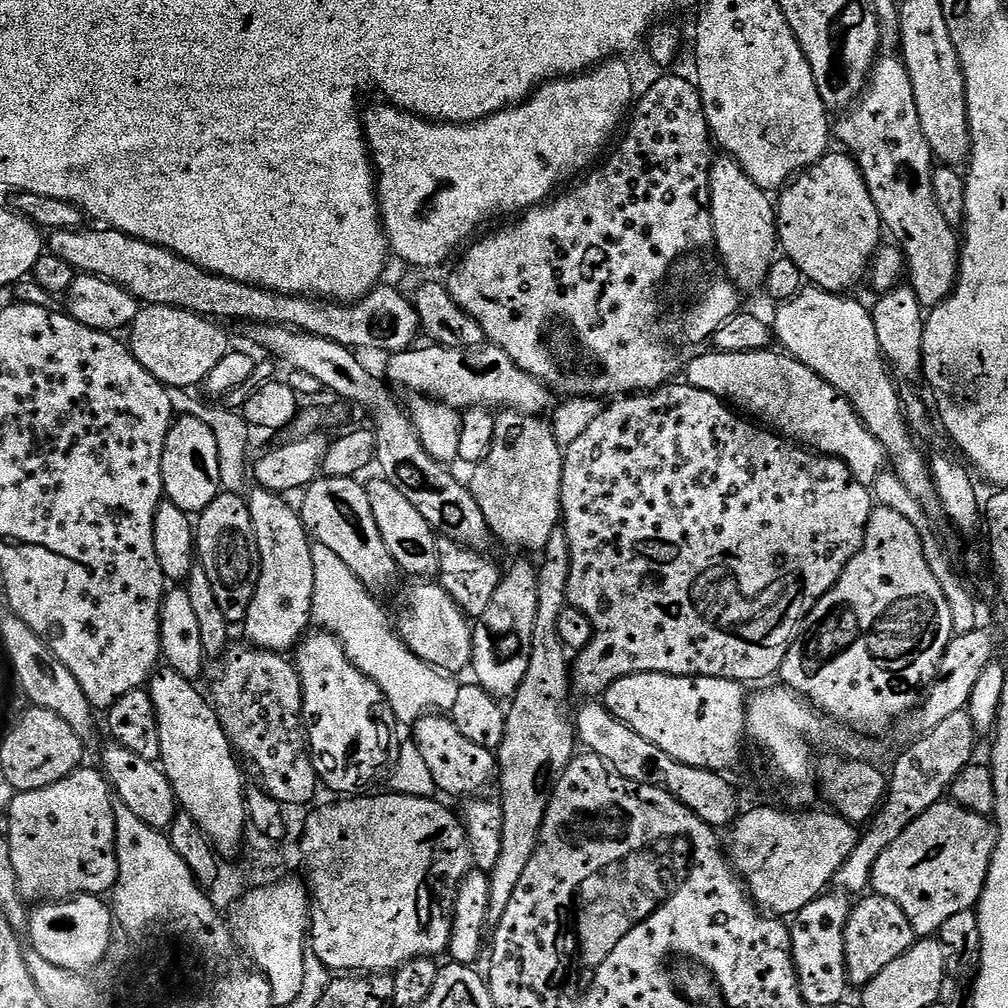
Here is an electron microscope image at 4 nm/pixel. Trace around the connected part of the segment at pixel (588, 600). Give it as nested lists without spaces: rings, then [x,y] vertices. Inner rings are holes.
[[[669,382],[647,394],[632,394],[609,403],[612,405],[608,404],[573,444],[563,449],[560,515],[572,559],[566,582],[566,600],[571,607],[582,610],[592,623],[592,640],[578,653],[570,668],[571,687],[575,691],[577,688],[584,698],[599,697],[615,680],[639,672],[741,682],[771,681],[768,679],[779,673],[808,611],[832,589],[848,560],[854,558],[860,549],[874,507],[873,493],[854,478],[841,460],[797,446],[769,429],[749,422],[714,394],[706,394],[706,390],[698,390],[687,382],[676,383]]]

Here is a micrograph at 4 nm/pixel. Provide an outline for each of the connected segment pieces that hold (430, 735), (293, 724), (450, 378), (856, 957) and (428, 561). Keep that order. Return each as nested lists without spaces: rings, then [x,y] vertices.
[[[429,714],[417,720],[414,725],[414,741],[421,751],[422,758],[433,774],[433,780],[440,792],[449,792],[452,796],[475,797],[488,783],[498,776],[498,760],[493,749],[478,746],[478,742],[470,742],[464,737],[462,730],[454,726],[451,718],[444,714]]]
[[[241,642],[241,644],[233,643],[228,647],[219,664],[220,669],[216,672],[216,681],[212,684],[212,692],[210,691],[210,700],[217,714],[220,715],[224,732],[231,740],[233,749],[245,761],[248,759],[256,767],[256,772],[264,783],[261,784],[263,791],[272,795],[280,805],[310,805],[309,803],[316,796],[318,777],[304,731],[304,691],[300,685],[300,673],[296,671],[295,663],[287,655]]]
[[[439,346],[420,347],[395,353],[389,359],[392,361],[388,364],[387,379],[397,389],[409,388],[409,393],[426,396],[430,400],[441,400],[446,406],[457,410],[519,409],[528,416],[539,417],[544,411],[547,413],[553,407],[552,389],[547,388],[541,380],[526,374],[526,370],[519,368],[514,358],[506,354],[506,350],[495,346],[481,346],[473,352]]]
[[[875,894],[857,900],[860,901],[851,905],[846,922],[846,970],[849,985],[863,986],[882,974],[894,958],[906,954],[918,937],[910,926],[910,918],[902,914],[902,906],[898,906],[898,902],[890,902],[890,898]]]
[[[383,478],[375,479],[366,484],[370,510],[374,510],[374,522],[378,522],[378,530],[382,530],[382,542],[386,542],[386,550],[390,550],[397,569],[408,576],[416,576],[412,578],[435,577],[440,570],[442,555],[437,533],[432,531],[430,522],[418,514],[416,507],[406,499],[402,490],[398,490],[398,486]]]

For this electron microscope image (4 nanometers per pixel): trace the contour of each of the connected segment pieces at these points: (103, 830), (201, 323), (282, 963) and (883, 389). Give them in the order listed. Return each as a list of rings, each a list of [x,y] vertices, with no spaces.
[[[81,766],[66,778],[45,788],[16,792],[8,807],[6,835],[10,846],[10,862],[14,862],[14,874],[25,901],[55,902],[74,896],[103,897],[111,893],[119,874],[119,862],[115,852],[114,793],[103,771]]]
[[[150,304],[141,307],[138,318],[130,326],[130,347],[134,358],[159,384],[169,389],[203,385],[208,375],[230,351],[228,336],[215,319],[199,316],[181,308]]]
[[[279,878],[271,882],[265,882],[260,888],[250,888],[243,893],[245,895],[236,904],[235,931],[242,941],[243,947],[256,951],[259,956],[256,967],[259,968],[271,988],[271,994],[275,1003],[287,1006],[302,990],[303,978],[303,946],[310,932],[310,892],[305,883],[300,879],[288,880]]]
[[[815,286],[805,287],[794,299],[785,300],[777,307],[780,309],[770,320],[770,327],[787,355],[802,362],[802,366],[810,366],[814,374],[830,382],[836,392],[845,396],[869,434],[884,447],[891,471],[916,500],[928,506],[937,499],[929,461],[916,449],[917,441],[905,424],[902,396],[899,391],[896,393],[897,385],[886,371],[869,305],[859,304],[850,297]]]

